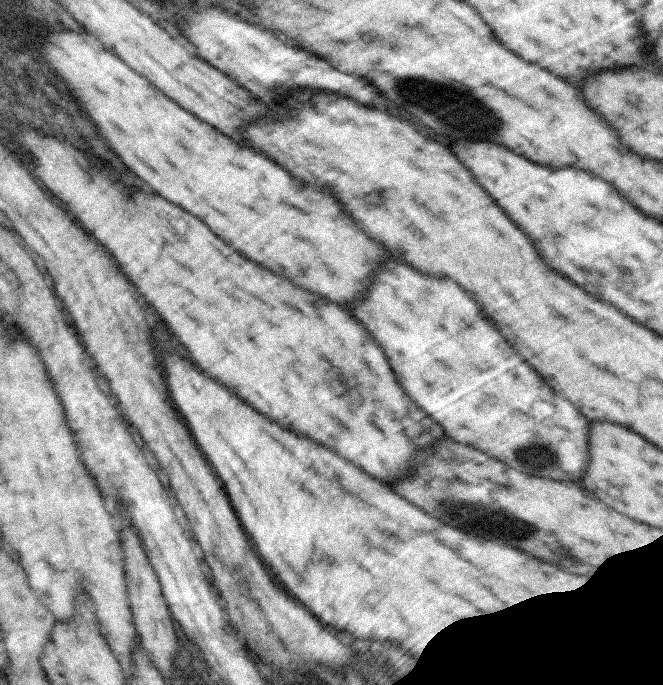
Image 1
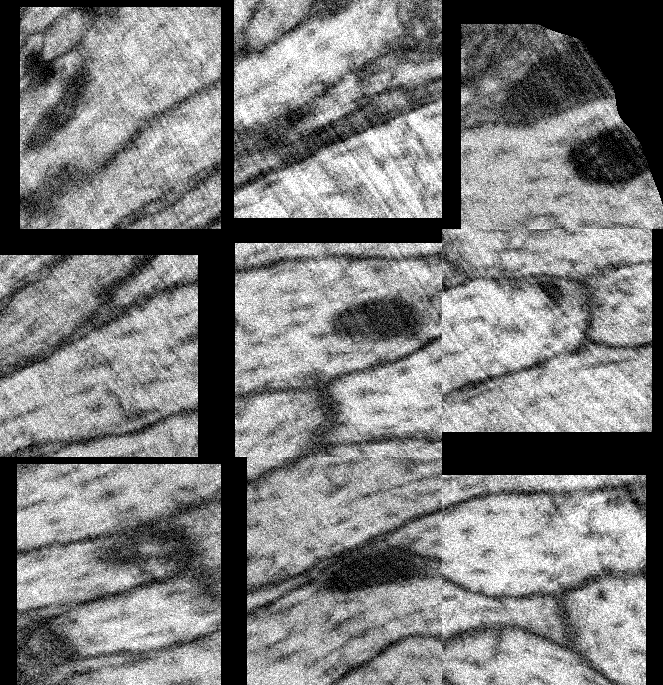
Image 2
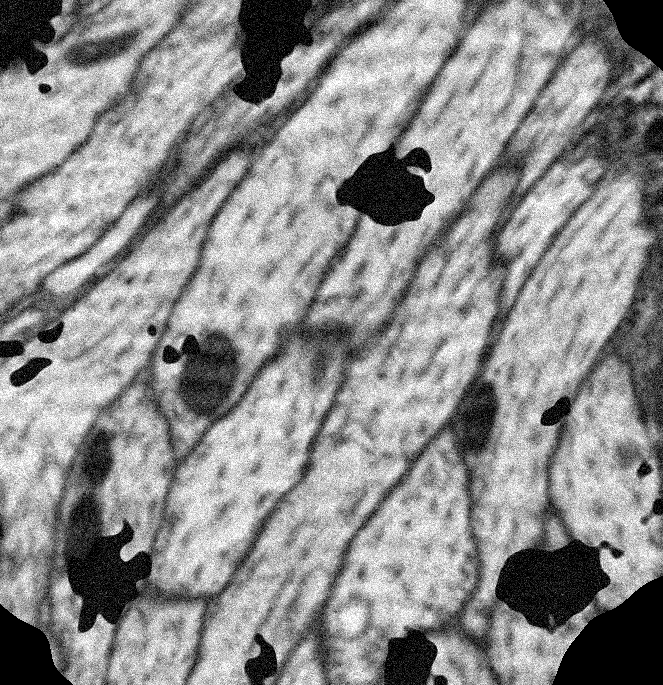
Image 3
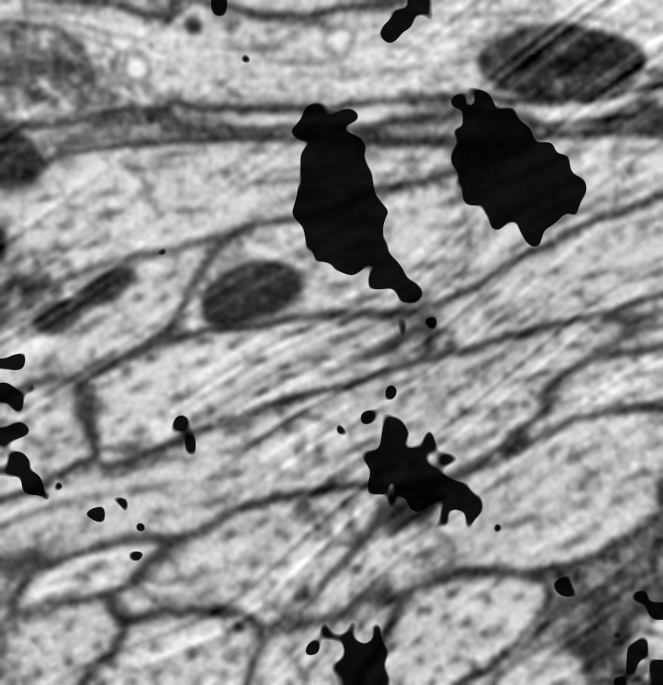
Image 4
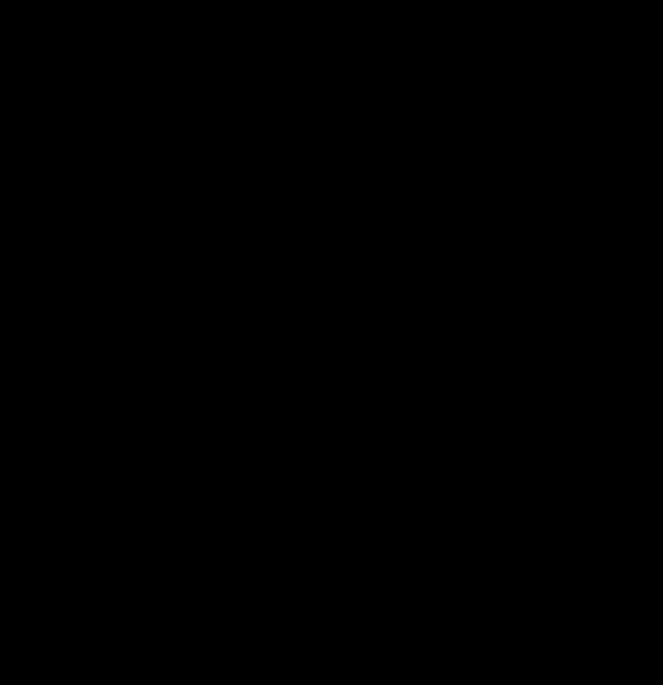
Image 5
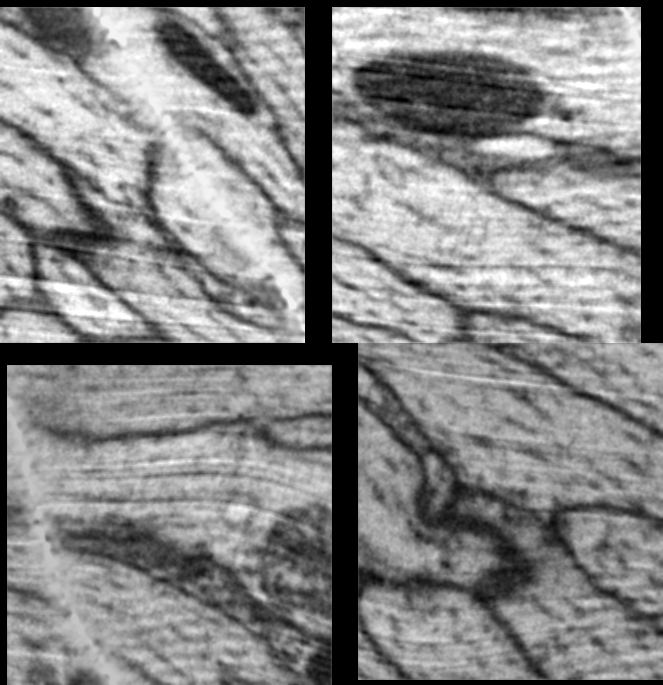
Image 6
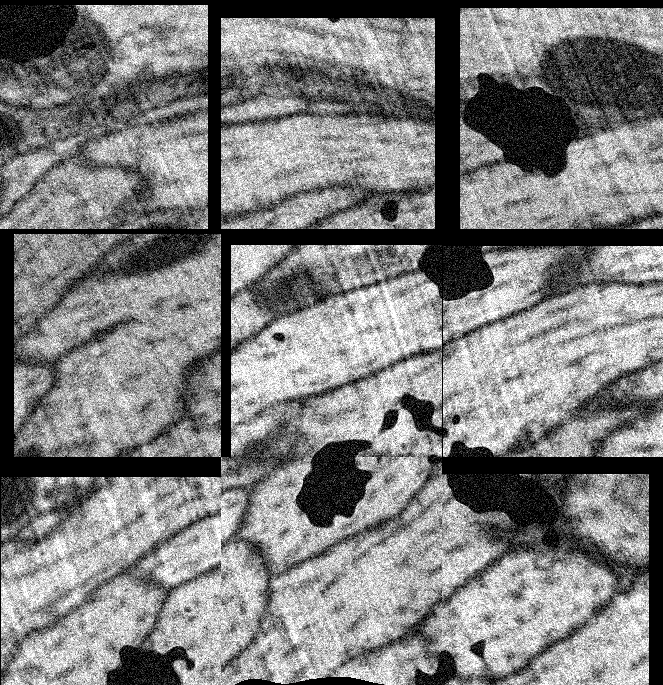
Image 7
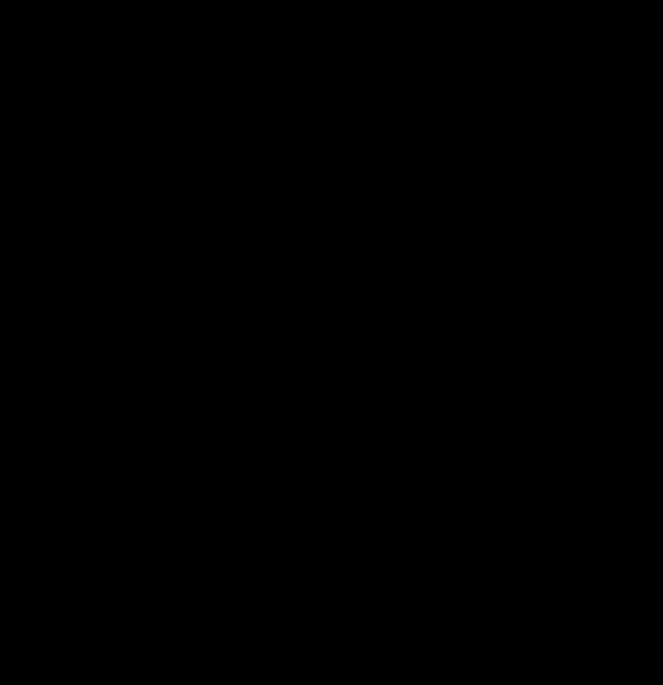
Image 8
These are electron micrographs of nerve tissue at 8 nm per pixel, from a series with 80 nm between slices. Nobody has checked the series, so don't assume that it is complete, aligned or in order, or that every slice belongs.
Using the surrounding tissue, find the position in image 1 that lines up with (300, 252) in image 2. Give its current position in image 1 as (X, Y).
(250, 406)

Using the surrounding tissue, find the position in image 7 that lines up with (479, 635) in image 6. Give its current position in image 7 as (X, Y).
(476, 597)

